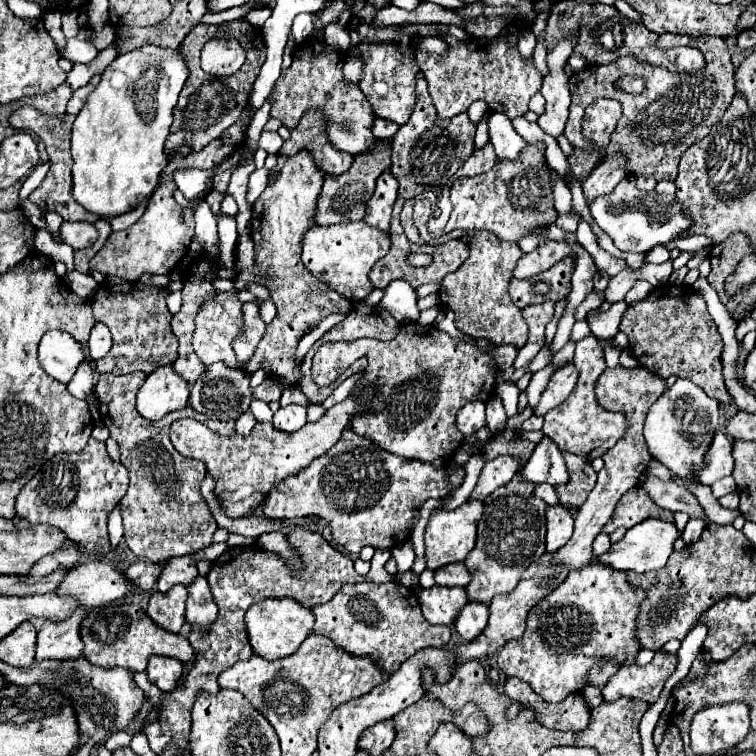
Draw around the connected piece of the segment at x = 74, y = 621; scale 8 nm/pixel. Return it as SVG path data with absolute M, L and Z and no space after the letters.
M79 608L63 622L43 622L37 634L35 660L77 660L83 656L83 642L79 638L79 624L85 608Z

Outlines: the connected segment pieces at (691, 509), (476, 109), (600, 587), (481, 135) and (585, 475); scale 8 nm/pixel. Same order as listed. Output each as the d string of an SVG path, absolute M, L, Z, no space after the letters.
M645 474L643 480L639 480L639 486L643 490L647 490L651 500L659 508L667 508L673 512L687 512L689 516L699 516L701 520L705 520L701 504L695 500L695 496L691 492L687 492L687 488L683 488L675 482L659 480L651 474Z
M477 100L471 104L467 113L472 123L477 125L477 122L487 110L487 103L484 100Z
M599 562L587 564L583 570L573 570L563 584L559 584L547 598L543 598L527 616L525 634L517 640L509 640L497 654L497 668L509 678L519 678L527 682L535 694L545 702L557 704L569 694L579 692L587 684L587 674L593 664L601 658L613 658L617 666L635 662L641 644L635 636L637 614L641 602L647 598L645 590L635 588L627 582L623 572L617 572Z
M485 114L485 118L481 120L481 124L477 126L477 136L475 136L475 148L483 148L487 142L489 142L489 136L487 136L487 118L489 114Z
M565 454L565 462L567 462L567 472L569 472L569 482L563 486L557 486L557 494L563 506L581 506L591 488L597 482L597 474L591 468L591 464L587 464L583 458L575 456L575 454Z

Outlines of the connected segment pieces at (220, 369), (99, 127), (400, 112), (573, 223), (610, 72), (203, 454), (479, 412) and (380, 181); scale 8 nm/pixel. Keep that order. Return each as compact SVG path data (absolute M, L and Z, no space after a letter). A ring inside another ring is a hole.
M211 364L205 366L203 376L199 376L199 380L193 384L191 388L191 396L189 396L189 404L205 414L211 420L237 420L239 414L243 414L249 408L249 402L253 400L251 388L249 388L249 374L243 370L233 370L227 364Z
M143 44L127 54L119 54L101 74L101 82L87 96L71 130L73 154L73 198L89 212L111 218L133 210L157 186L161 170L167 166L165 138L173 122L173 108L189 76L181 50L169 50L157 44Z
M365 4L359 12L351 16L347 22L347 32L351 40L361 40L347 50L349 56L361 56L363 58L363 72L359 78L359 88L367 96L367 100L373 106L375 116L391 120L399 126L403 126L413 108L415 108L415 78L419 74L419 66L415 62L415 50L413 50L413 36L401 34L399 26L373 26L373 20L377 16L377 8L373 4Z
M563 214L555 220L555 224L562 230L569 233L575 233L577 230L577 214Z
M663 34L659 38L659 46L691 46L701 50L705 56L705 68L699 74L677 76L667 72L667 68L643 64L635 60L635 56L625 56L613 60L611 64L587 68L571 76L571 112L565 126L565 136L577 148L591 148L581 134L581 118L585 108L595 102L597 98L613 98L623 106L623 116L617 124L617 130L611 136L611 144L605 150L605 158L613 156L615 152L627 154L627 172L633 176L655 176L657 182L661 180L675 180L677 164L681 154L703 136L709 134L709 128L721 120L727 106L735 96L735 66L731 62L729 46L723 38L713 36L699 36L691 40L689 36L677 34ZM623 74L637 74L647 82L647 88L641 94L625 94L617 90L615 80Z
M345 398L341 404L335 404L333 408L329 408L317 422L313 424L305 424L301 430L297 432L281 432L281 430L275 430L269 422L257 422L255 428L251 430L249 436L241 436L241 434L231 434L231 436L221 436L221 434L215 434L211 432L205 424L197 422L197 420L191 420L191 418L185 418L185 420L179 420L171 426L171 442L175 446L177 452L181 452L183 456L187 458L197 458L197 460L203 460L207 464L207 472L213 476L215 480L215 488L213 488L213 494L215 498L221 502L223 510L225 510L225 516L229 518L239 518L243 516L247 510L251 510L253 506L257 504L263 504L265 498L267 498L267 492L271 490L271 486L279 484L283 478L287 476L293 476L297 474L299 470L307 468L307 464L311 464L311 460L319 458L321 454L329 452L337 440L341 438L341 432L343 428L349 424L351 416L357 412L359 408L359 400L355 398Z
M475 400L465 404L457 414L457 428L463 436L475 434L479 428L485 426L485 404Z
M385 170L377 178L377 186L375 186L371 200L367 202L367 214L365 214L363 220L369 226L375 226L383 232L389 232L391 208L393 208L395 198L397 198L397 180L389 170Z

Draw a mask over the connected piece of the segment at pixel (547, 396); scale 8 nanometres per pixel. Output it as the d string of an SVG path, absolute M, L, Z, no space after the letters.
M567 364L559 370L555 370L553 376L549 378L549 382L547 382L543 394L541 394L539 404L533 408L533 414L545 416L551 408L559 406L573 392L577 378L579 378L579 370L575 370L573 364Z

